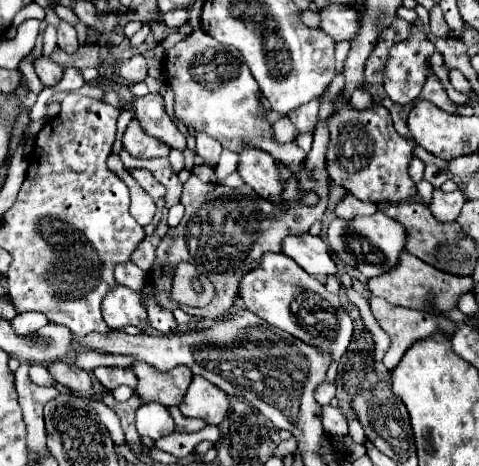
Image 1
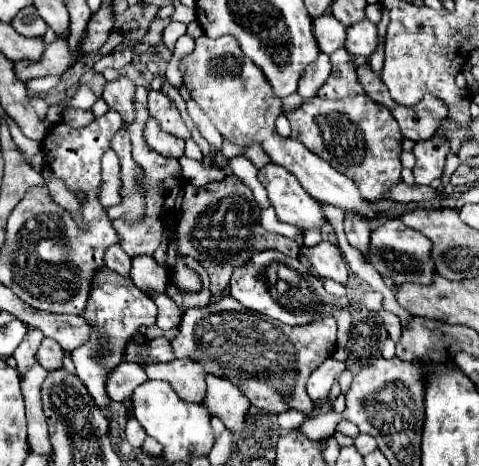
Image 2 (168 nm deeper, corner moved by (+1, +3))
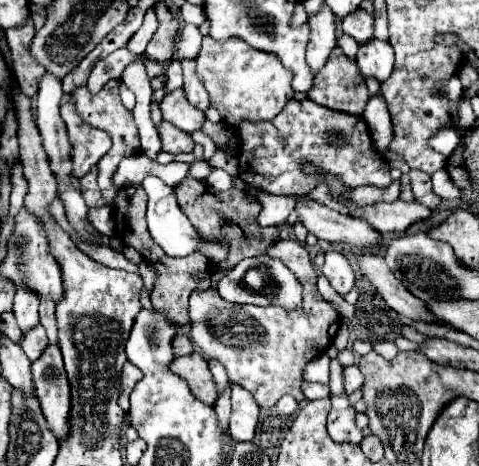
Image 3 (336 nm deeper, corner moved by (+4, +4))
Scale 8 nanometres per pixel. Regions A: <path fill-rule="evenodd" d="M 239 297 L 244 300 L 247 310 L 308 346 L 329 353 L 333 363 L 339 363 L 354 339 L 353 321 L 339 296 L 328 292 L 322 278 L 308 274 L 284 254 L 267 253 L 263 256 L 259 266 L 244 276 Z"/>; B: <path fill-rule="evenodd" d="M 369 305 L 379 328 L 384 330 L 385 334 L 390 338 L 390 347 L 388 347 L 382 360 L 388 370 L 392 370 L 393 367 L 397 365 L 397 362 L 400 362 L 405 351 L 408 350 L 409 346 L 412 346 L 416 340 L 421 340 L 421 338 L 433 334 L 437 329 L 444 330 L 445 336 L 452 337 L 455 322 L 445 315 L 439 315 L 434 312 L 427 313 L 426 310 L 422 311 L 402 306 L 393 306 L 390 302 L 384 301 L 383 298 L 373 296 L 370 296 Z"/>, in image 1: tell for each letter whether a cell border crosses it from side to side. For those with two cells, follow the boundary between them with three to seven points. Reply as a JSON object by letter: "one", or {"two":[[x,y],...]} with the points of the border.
{"A":"one","B":"one"}

